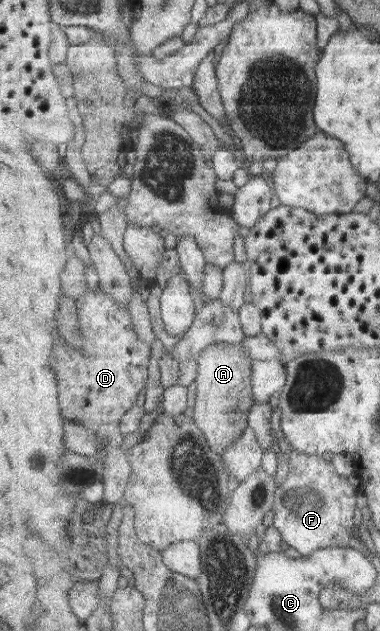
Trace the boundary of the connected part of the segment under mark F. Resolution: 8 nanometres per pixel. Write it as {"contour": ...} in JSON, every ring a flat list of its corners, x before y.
{"contour":[[301,452,287,480,278,488,274,525,283,532,286,542,303,555,351,545,351,539,362,534,357,528,359,494,360,487,355,487,349,477,339,475,331,456]]}

